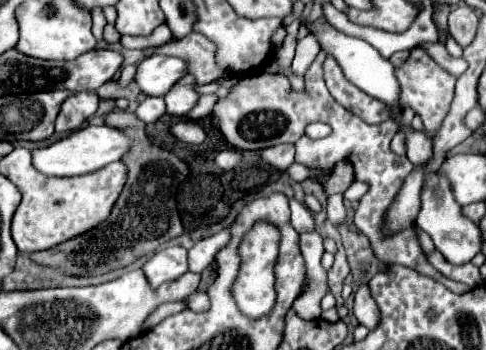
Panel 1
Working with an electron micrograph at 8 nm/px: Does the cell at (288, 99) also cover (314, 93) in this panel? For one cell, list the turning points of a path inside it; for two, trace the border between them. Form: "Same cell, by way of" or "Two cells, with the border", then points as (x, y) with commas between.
Same cell, by way of (304, 101)

